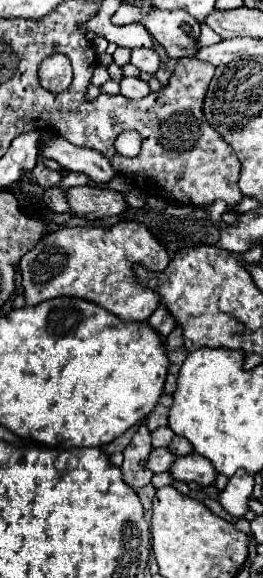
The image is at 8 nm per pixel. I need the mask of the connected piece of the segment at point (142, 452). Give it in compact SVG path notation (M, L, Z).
M140 425L130 445L124 449L124 460L120 467L124 473L124 481L134 489L146 487L154 475L150 473L150 469L146 469L146 457L150 457L150 449L152 449L150 431L146 429L146 425Z

